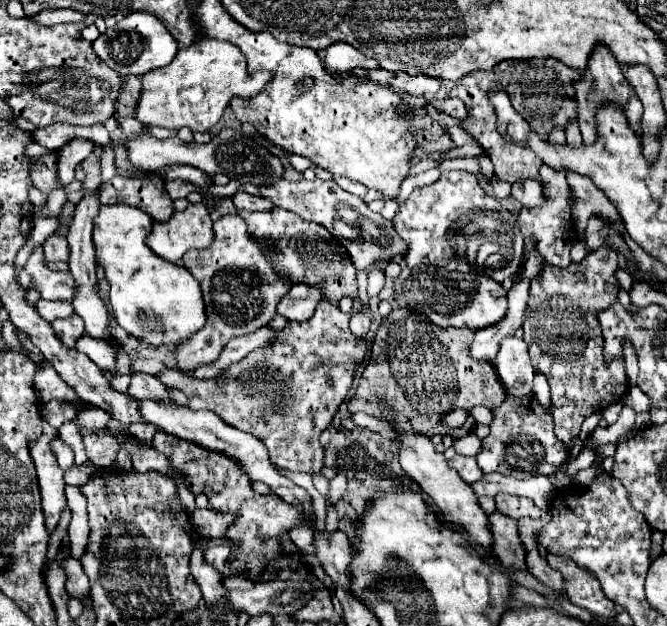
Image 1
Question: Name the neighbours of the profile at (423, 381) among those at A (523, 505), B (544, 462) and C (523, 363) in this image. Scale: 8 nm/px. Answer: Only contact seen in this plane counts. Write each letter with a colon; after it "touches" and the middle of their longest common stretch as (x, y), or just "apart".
A: apart
B: touches (500, 404)
C: touches (498, 379)

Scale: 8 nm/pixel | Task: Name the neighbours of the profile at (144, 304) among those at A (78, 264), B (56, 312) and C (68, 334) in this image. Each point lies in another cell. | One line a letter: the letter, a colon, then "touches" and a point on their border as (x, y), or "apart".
A: touches (91, 235)
B: apart
C: apart

